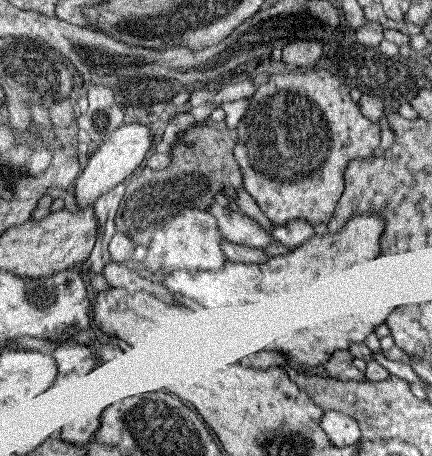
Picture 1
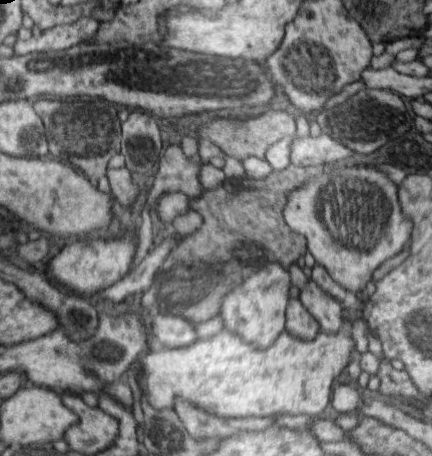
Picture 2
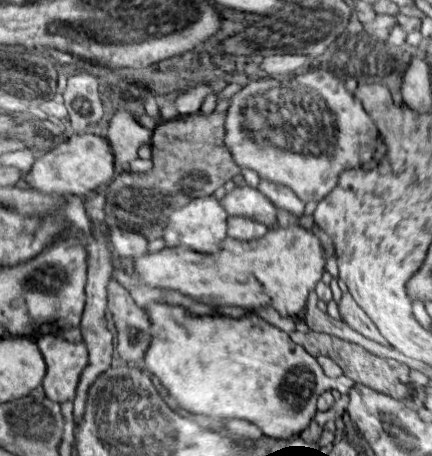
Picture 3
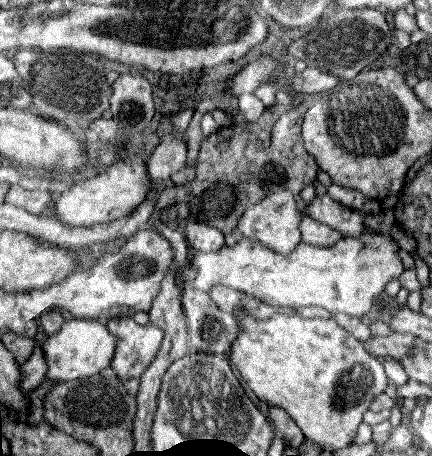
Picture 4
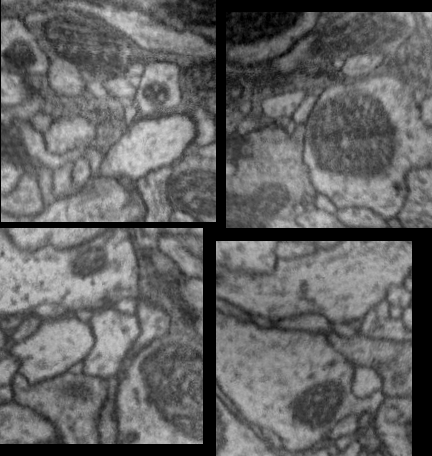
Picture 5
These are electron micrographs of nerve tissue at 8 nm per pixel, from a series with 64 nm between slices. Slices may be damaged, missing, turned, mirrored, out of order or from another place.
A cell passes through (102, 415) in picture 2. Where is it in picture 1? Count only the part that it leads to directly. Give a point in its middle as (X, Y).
(75, 362)

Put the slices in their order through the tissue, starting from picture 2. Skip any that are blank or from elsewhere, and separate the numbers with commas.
2, 4, 3, 5, 1

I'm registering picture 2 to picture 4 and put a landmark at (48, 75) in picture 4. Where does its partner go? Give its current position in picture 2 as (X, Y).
(65, 123)

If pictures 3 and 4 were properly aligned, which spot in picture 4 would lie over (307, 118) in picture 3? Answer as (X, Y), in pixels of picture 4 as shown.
(375, 118)

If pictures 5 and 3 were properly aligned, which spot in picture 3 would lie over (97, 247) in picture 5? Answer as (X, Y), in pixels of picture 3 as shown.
(43, 266)

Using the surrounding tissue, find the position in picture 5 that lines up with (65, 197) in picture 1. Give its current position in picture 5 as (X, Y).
(108, 158)

